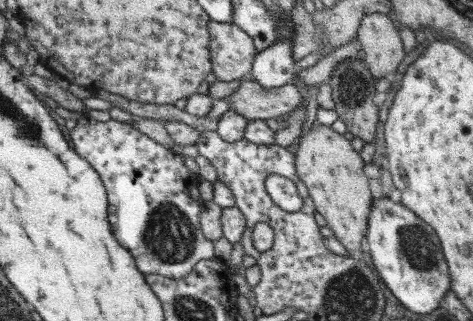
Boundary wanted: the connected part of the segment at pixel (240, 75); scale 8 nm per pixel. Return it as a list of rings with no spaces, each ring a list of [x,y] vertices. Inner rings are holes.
[[[211,21],[213,72],[217,80],[234,82],[252,75],[259,52],[252,35],[234,22]]]

